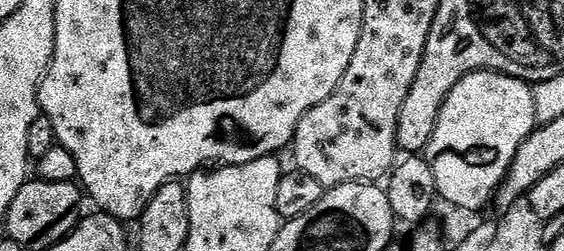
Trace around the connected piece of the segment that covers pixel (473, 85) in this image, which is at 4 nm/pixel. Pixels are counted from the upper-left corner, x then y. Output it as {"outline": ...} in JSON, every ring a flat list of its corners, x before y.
{"outline":[[471,71,446,97,440,110,438,125,430,141,426,158,434,169,434,185,437,196,462,209,483,212,488,202,493,202,494,192,504,182,510,165,526,137,536,130,538,124,534,113,532,87,523,79,501,75,498,71]]}

